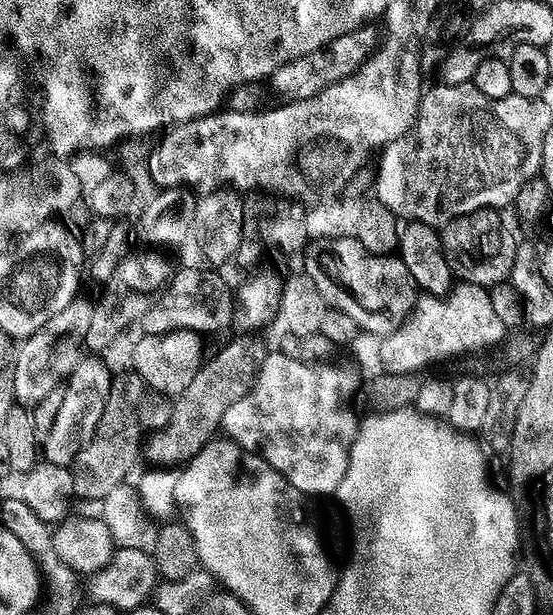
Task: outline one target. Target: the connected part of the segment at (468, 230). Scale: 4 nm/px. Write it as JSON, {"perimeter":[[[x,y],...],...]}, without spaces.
{"perimeter":[[[498,209],[478,210],[457,216],[448,226],[442,227],[441,237],[445,260],[452,275],[459,282],[468,282],[488,288],[510,279],[517,239],[507,231]]]}

